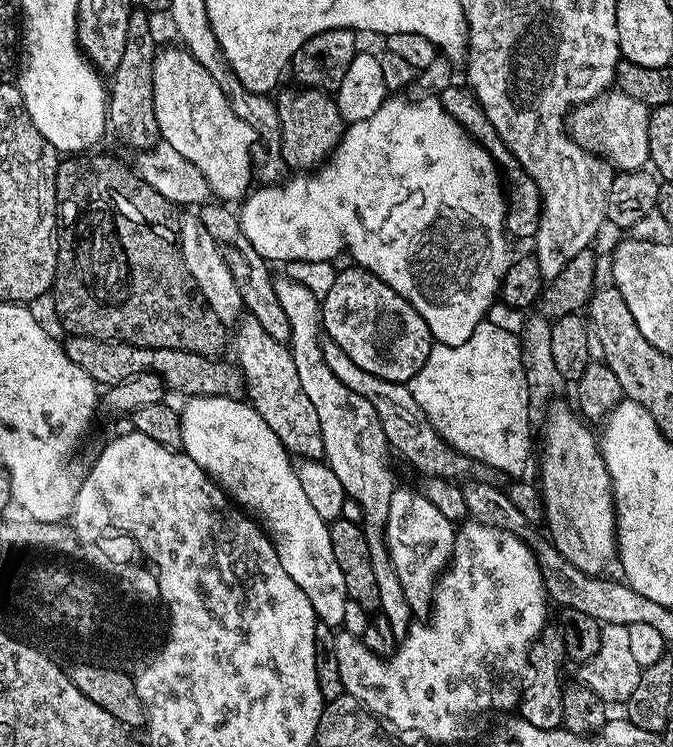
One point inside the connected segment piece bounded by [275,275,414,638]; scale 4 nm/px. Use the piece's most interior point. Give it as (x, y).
(356, 451)

